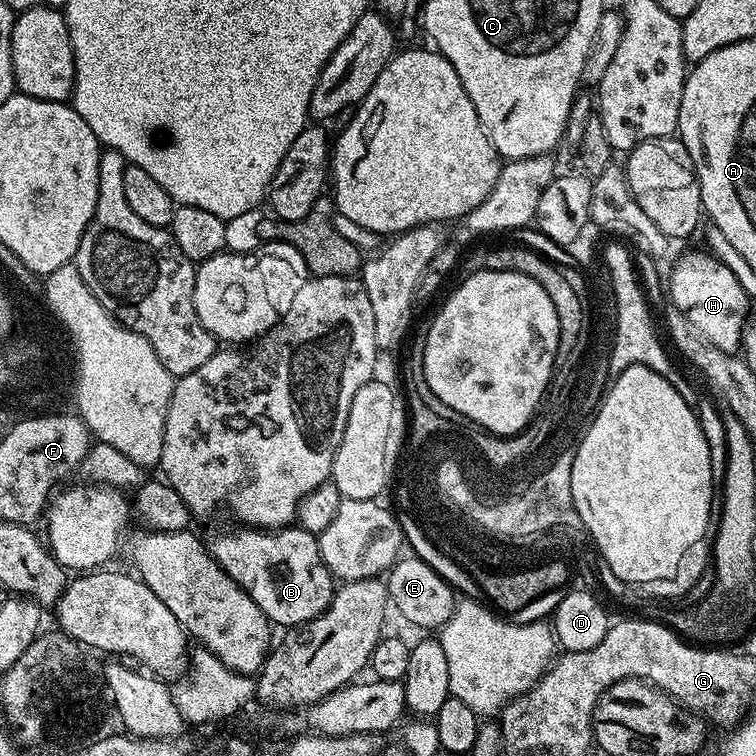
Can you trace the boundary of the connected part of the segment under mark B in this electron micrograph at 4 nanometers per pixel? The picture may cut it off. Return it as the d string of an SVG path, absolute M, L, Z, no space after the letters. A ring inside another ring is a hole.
M236 526L233 532L220 532L210 540L210 551L212 556L258 602L258 610L266 614L273 625L295 626L302 622L310 622L318 618L330 606L334 591L334 577L330 570L322 562L320 553L320 542L318 536L310 533L299 526L277 528L275 530L261 530L251 526Z

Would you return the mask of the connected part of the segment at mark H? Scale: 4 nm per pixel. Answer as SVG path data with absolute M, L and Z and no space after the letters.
M688 252L677 258L668 276L671 307L678 309L718 350L735 353L744 343L744 327L750 319L748 295L742 290L742 282L726 270L722 261L701 252Z

